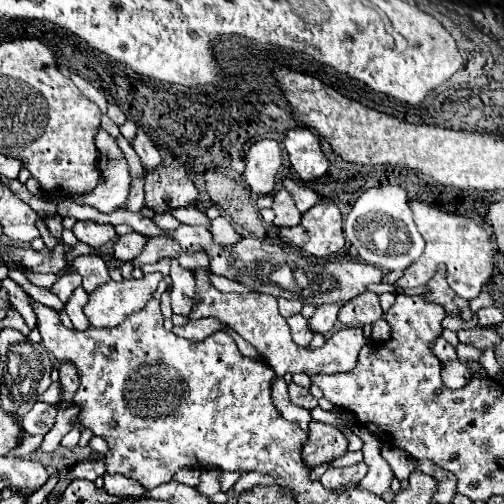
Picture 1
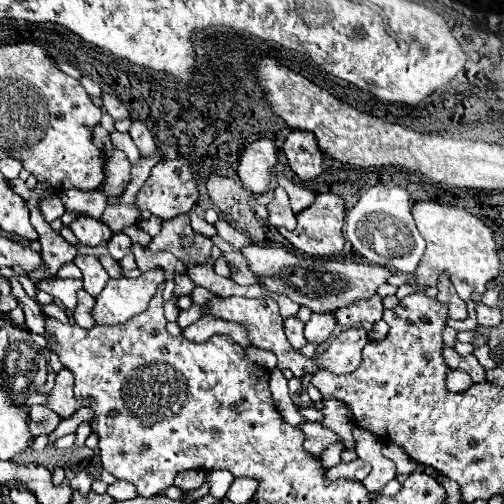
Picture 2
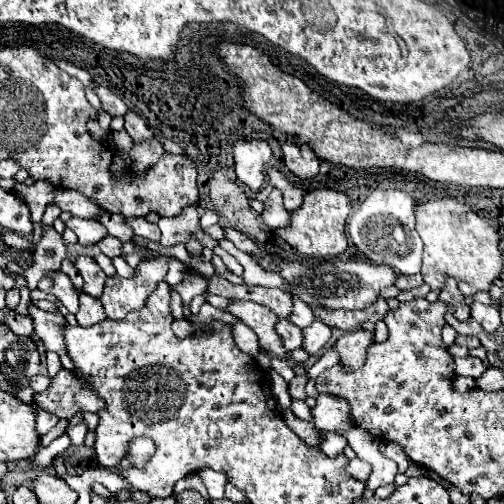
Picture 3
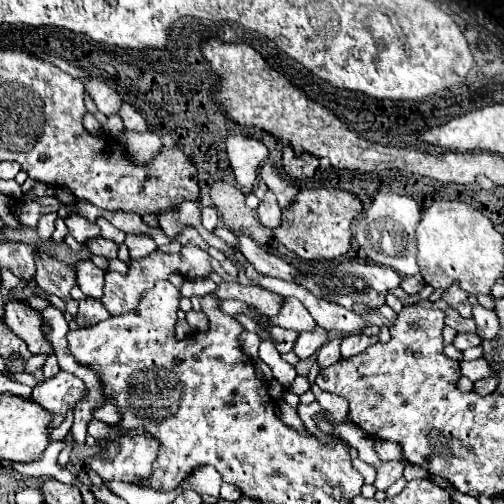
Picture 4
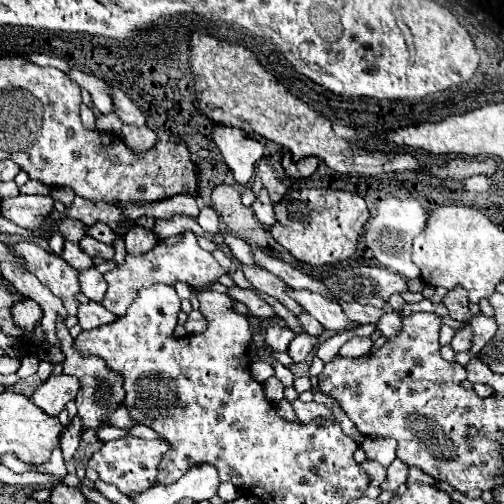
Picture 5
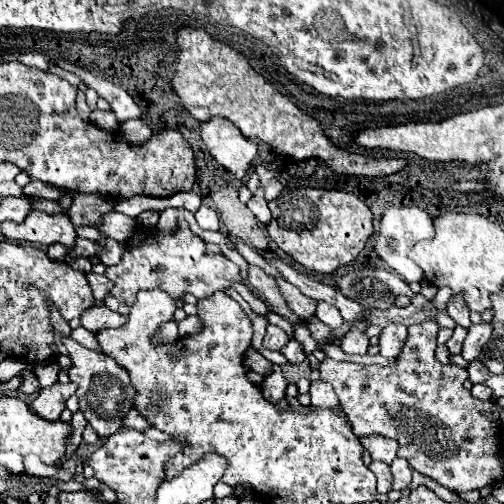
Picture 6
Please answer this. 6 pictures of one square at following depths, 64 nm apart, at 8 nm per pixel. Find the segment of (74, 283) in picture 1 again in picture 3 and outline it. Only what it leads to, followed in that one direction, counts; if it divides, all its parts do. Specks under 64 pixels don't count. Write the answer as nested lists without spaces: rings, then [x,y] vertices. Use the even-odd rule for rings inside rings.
[[[62,272],[50,274],[40,280],[38,288],[48,294],[54,294],[68,308],[68,312],[78,310],[78,292],[66,274],[62,274]]]

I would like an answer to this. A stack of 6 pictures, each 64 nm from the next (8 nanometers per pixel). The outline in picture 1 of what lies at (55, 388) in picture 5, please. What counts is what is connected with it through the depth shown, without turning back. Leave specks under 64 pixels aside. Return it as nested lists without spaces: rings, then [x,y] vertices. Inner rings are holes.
[[[62,364],[58,372],[60,372],[60,382],[62,382],[62,402],[72,402],[72,396],[80,384],[78,372],[76,368],[72,368],[72,364]]]

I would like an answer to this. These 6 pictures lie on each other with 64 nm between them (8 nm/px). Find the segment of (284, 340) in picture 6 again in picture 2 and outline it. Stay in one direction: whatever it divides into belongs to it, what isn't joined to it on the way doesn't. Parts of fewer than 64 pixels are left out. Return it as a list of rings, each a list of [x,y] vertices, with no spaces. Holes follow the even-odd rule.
[[[292,316],[292,318],[284,320],[284,328],[286,328],[286,336],[288,336],[290,344],[296,350],[300,350],[306,344],[306,340],[304,340],[304,322],[300,318]]]

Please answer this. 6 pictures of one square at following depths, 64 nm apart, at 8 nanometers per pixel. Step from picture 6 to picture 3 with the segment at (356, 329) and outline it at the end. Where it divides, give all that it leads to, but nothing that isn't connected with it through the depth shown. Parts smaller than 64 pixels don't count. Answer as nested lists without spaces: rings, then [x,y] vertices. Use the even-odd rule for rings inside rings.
[[[352,330],[352,332],[346,332],[342,334],[334,348],[336,352],[340,354],[340,366],[344,370],[356,370],[362,366],[364,362],[364,354],[366,354],[366,348],[372,344],[372,332],[366,332],[366,330]]]

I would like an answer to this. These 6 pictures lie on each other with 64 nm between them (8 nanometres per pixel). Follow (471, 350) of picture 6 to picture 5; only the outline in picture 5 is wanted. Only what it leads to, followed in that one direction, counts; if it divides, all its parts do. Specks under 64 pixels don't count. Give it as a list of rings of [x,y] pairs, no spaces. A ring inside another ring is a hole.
[[[476,314],[472,320],[472,332],[474,332],[474,344],[472,344],[472,354],[478,354],[482,350],[482,346],[496,334],[496,320],[492,316],[486,314]]]

